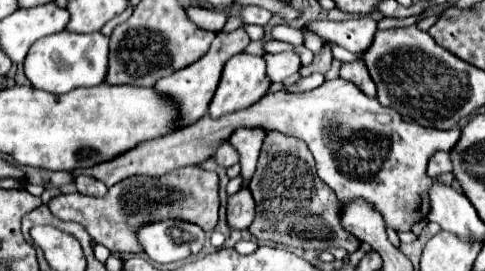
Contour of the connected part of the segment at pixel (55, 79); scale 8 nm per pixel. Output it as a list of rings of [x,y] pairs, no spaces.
[[[62,31],[34,43],[34,49],[30,49],[24,61],[24,73],[30,79],[30,83],[38,89],[50,93],[66,93],[76,87],[94,87],[102,83],[106,75],[106,65],[108,65],[108,37],[104,37],[102,33],[80,35]]]

